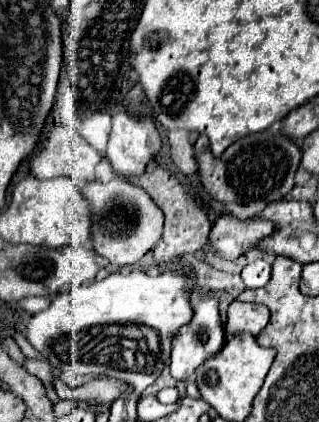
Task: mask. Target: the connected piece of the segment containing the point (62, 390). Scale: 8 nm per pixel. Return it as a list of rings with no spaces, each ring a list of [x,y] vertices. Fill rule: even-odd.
[[[54,370],[52,374],[54,374],[54,390],[56,390],[56,394],[58,394],[60,398],[66,398],[66,400],[76,400],[74,390],[72,390],[72,388],[68,388],[68,386],[60,380],[60,372],[58,372],[58,370]]]

